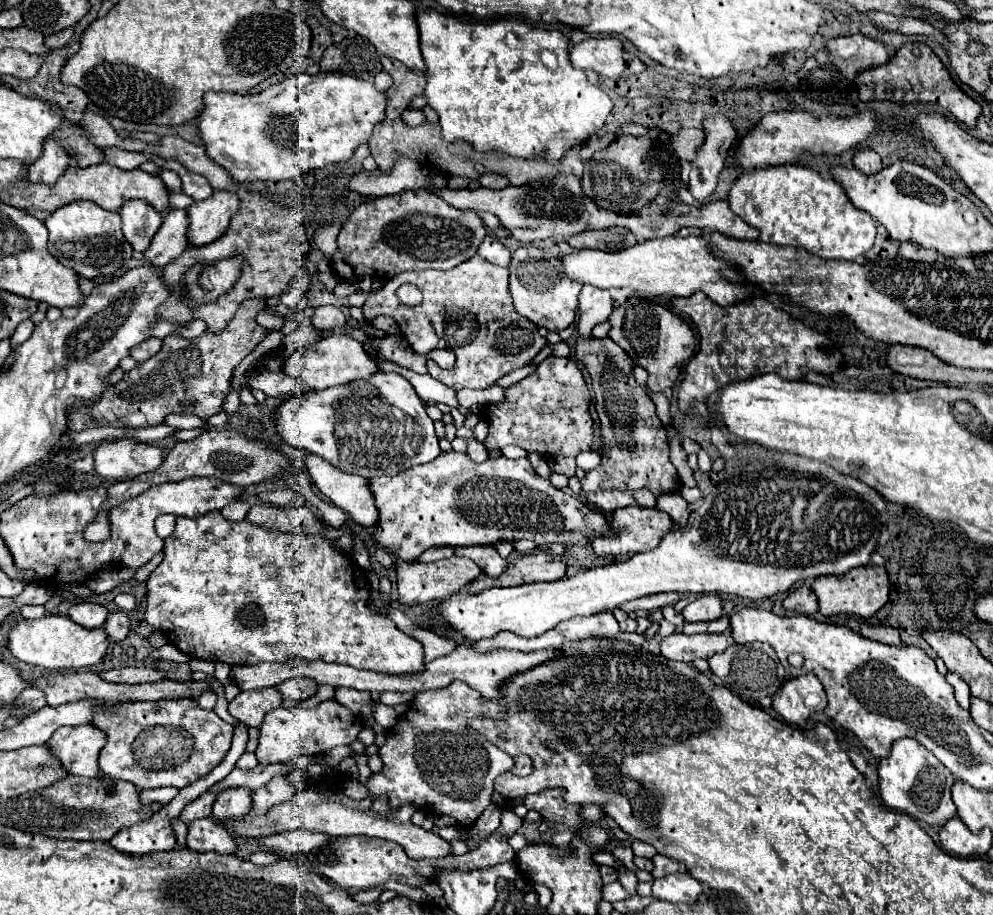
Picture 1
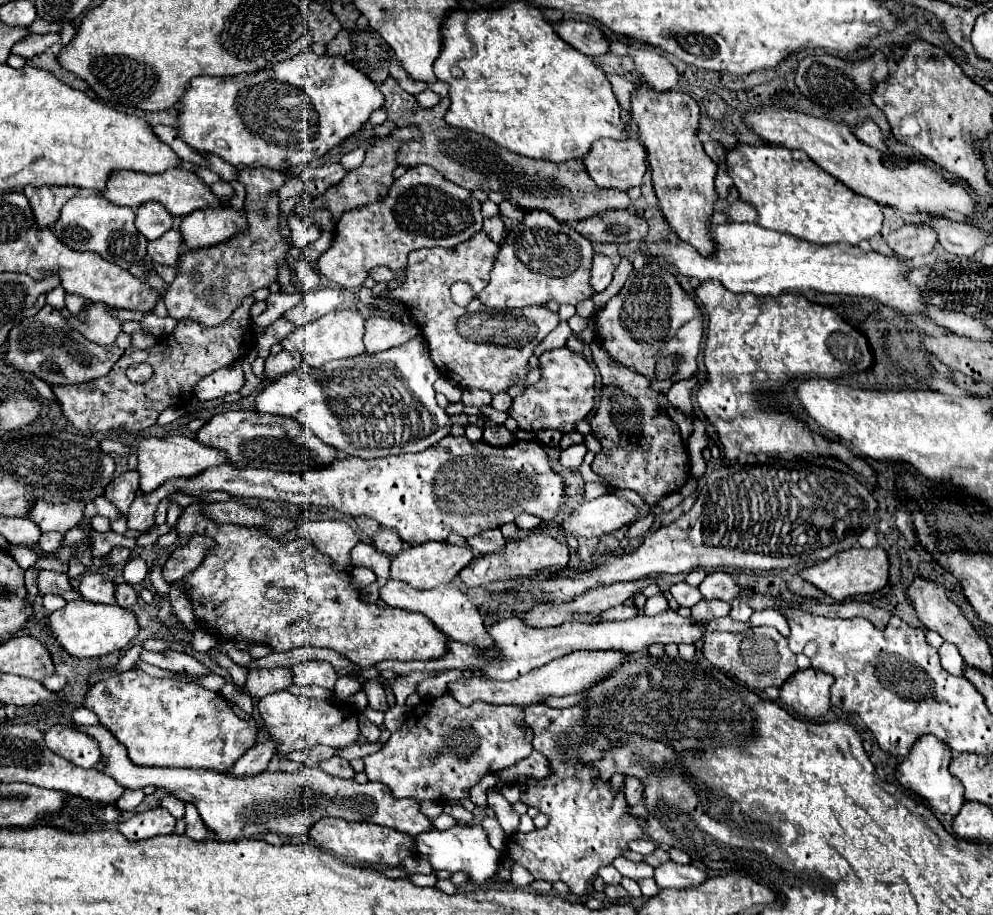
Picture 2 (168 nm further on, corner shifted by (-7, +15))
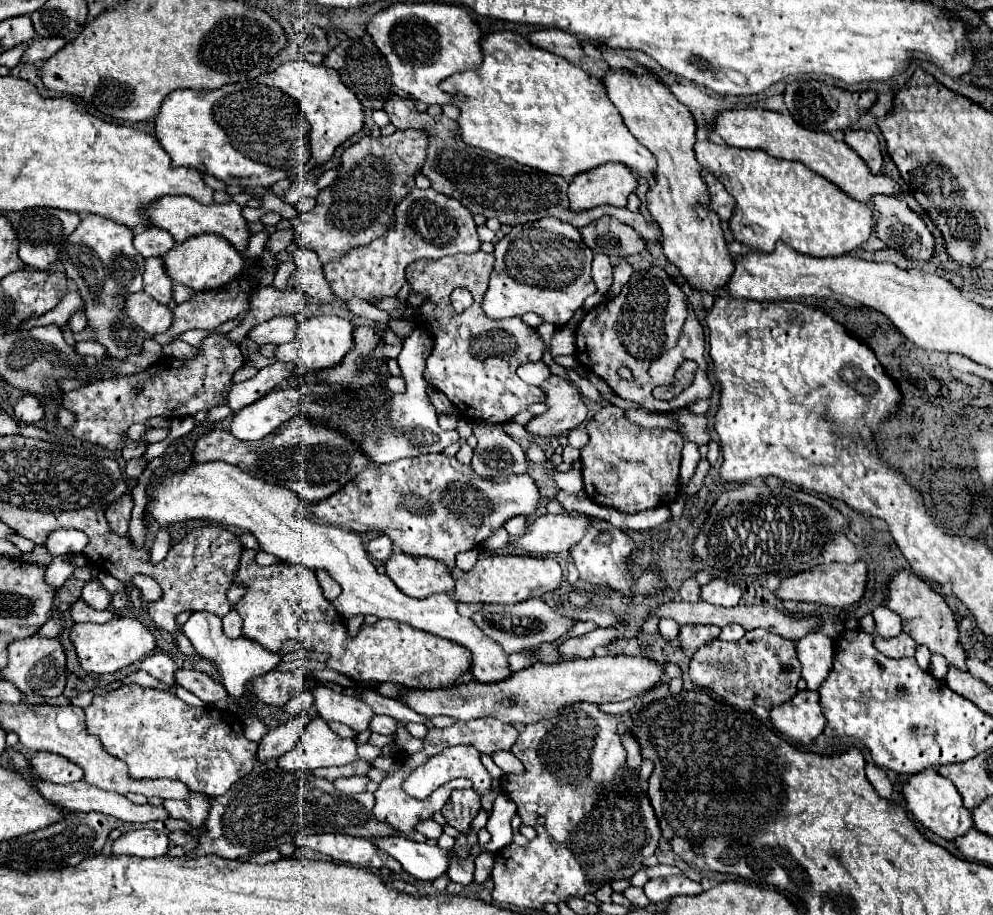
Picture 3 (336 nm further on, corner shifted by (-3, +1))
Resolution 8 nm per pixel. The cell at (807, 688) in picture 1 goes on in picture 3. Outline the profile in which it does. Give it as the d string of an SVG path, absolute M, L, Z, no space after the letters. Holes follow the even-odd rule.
M805 689L797 691L789 703L771 709L771 723L787 737L809 743L825 729L825 715L821 711L819 693Z

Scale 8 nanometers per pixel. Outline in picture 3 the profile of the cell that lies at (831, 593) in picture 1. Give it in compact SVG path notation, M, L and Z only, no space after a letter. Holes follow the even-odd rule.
M857 561L857 563L829 563L829 565L819 565L811 571L799 573L795 577L783 579L775 595L779 599L793 599L793 601L811 601L819 605L829 605L835 609L845 609L853 603L857 603L865 595L865 585L867 585L867 563Z

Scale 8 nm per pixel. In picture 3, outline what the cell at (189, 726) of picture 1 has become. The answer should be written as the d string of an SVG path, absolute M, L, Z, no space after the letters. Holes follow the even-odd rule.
M129 683L107 695L95 695L93 703L83 711L87 717L87 731L101 739L105 751L127 763L129 775L133 779L177 779L189 785L191 791L201 791L217 797L225 795L229 787L237 779L247 775L257 761L255 753L259 743L249 741L245 737L241 727L243 721L239 715L211 707L191 707L173 693L145 689L135 683Z

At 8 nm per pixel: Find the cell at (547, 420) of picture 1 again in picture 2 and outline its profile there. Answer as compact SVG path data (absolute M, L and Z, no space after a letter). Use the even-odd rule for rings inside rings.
M567 347L547 351L539 359L541 381L529 385L525 395L513 399L509 415L517 419L523 429L557 429L561 433L569 433L575 429L577 421L591 413L595 405L595 371L583 355L577 355Z

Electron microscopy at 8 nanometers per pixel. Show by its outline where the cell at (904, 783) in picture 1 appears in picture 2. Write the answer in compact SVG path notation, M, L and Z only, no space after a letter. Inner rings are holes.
M921 737L917 741L917 745L913 745L913 749L905 757L905 761L897 767L895 777L897 777L897 781L899 781L901 787L911 789L919 797L927 799L927 805L933 811L955 817L961 811L961 807L965 803L965 797L963 797L963 785L961 785L961 781L955 779L949 773L949 761L951 761L951 749L945 743L937 741L935 737Z

